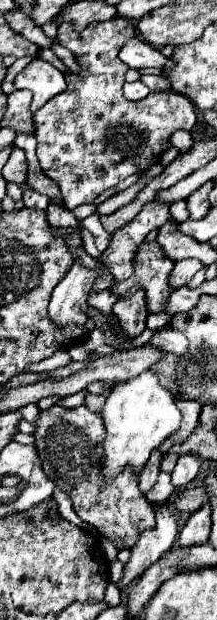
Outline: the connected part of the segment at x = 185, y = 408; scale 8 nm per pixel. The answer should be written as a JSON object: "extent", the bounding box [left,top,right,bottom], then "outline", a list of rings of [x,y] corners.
{"extent":[161,400,201,454],"outline":[[[177,400],[177,408],[183,414],[183,422],[181,422],[179,430],[173,436],[169,436],[169,440],[165,440],[161,444],[161,452],[163,454],[169,452],[175,444],[185,442],[189,438],[189,434],[195,430],[197,422],[199,422],[199,412],[201,412],[201,404],[199,402],[195,402],[195,400]]]}

